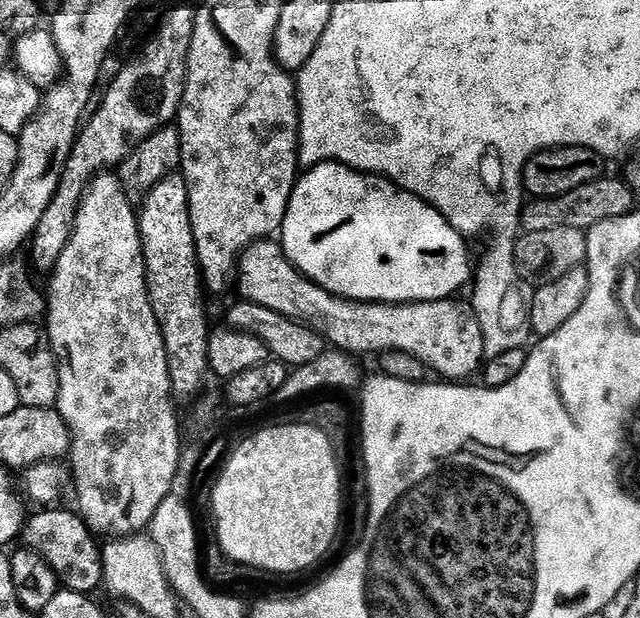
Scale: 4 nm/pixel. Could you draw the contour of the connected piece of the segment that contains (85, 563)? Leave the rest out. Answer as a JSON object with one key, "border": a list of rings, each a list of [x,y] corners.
{"border":[[[44,507],[41,508],[41,513],[36,513],[27,518],[22,530],[22,541],[27,548],[37,549],[42,556],[48,560],[55,570],[56,576],[60,578],[60,584],[65,589],[72,589],[75,593],[82,593],[85,595],[95,594],[96,588],[101,588],[104,580],[104,559],[102,556],[101,546],[96,546],[96,541],[92,538],[94,536],[93,530],[84,522],[84,518],[80,516],[79,512],[68,509],[56,509],[58,507]]]}

